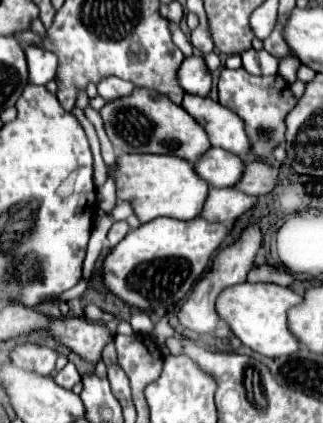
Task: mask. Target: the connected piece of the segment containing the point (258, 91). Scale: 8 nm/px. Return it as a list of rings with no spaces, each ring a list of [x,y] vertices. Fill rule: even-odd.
[[[223,68],[219,78],[219,102],[245,122],[245,132],[253,144],[253,154],[259,160],[265,160],[279,144],[285,142],[285,116],[295,108],[297,98],[293,96],[291,86],[285,82],[285,78],[279,74],[253,76],[245,68]]]

